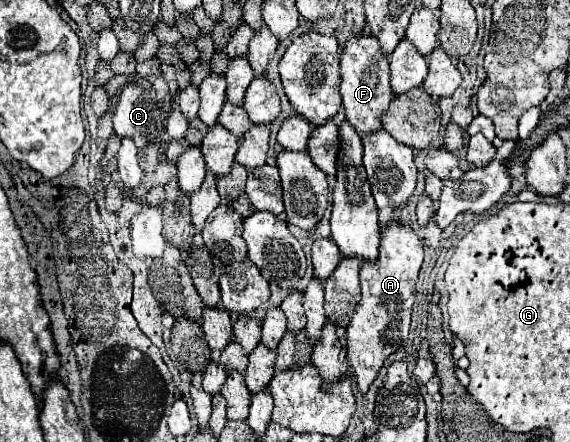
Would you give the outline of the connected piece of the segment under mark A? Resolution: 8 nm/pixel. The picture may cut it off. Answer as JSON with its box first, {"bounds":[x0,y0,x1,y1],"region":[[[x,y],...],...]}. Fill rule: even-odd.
{"bounds":[346,220,422,396],"region":[[[392,220],[390,226],[382,228],[378,262],[374,266],[366,266],[364,262],[360,268],[362,300],[352,316],[350,326],[346,328],[346,358],[352,368],[356,388],[364,396],[368,394],[368,388],[376,380],[386,358],[400,350],[408,340],[410,314],[416,294],[414,286],[422,258],[422,242],[414,230]]]}

